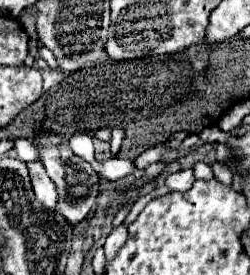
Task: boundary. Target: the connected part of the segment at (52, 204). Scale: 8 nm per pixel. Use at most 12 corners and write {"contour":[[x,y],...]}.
{"contour":[[39,160],[27,162],[37,200],[55,210],[59,196]]}

